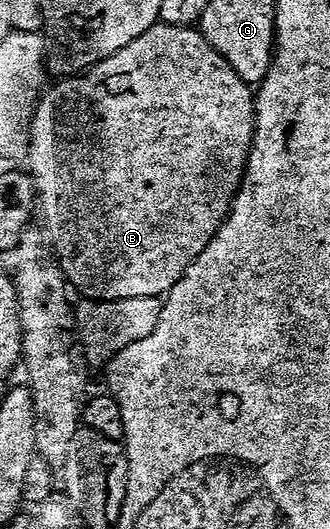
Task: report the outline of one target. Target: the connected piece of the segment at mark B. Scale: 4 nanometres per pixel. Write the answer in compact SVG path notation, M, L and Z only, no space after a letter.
M151 25L142 31L142 35L126 43L126 47L114 51L109 57L100 57L85 73L77 77L64 77L57 85L48 85L36 103L31 125L28 126L26 165L38 194L39 212L44 212L44 221L48 224L47 236L69 286L93 301L130 299L138 295L160 297L167 294L168 289L174 287L174 283L184 274L188 264L200 254L202 247L210 243L223 223L232 200L241 192L244 166L248 163L252 132L255 129L256 107L249 82L241 79L199 28L192 25Z

